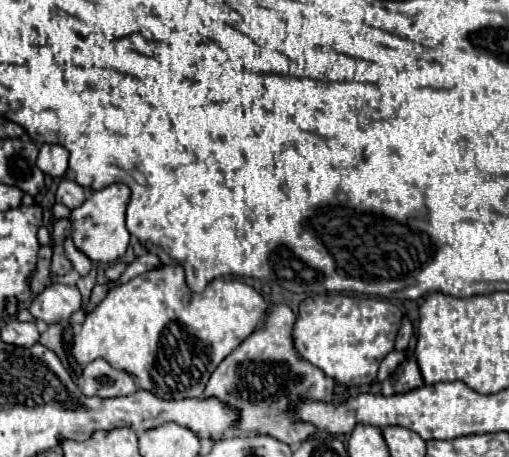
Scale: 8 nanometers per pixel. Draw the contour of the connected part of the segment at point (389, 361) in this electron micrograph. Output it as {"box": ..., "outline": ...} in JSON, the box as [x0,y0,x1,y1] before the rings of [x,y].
{"box":[377,350,411,382],"outline":[[[393,350],[391,354],[387,354],[385,358],[383,358],[383,362],[381,362],[381,366],[379,366],[379,374],[377,374],[377,380],[379,382],[383,382],[397,366],[399,366],[399,362],[403,362],[407,356],[411,356],[411,352],[409,350],[405,350],[405,352],[401,352],[401,350]]]}

